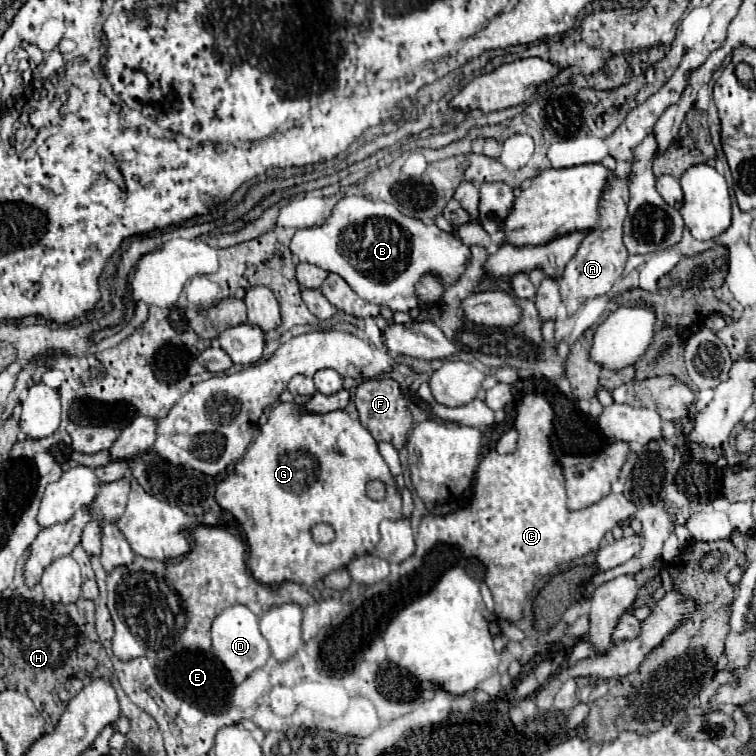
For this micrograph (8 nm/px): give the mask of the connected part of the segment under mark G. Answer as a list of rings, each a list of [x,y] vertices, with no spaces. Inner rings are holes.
[[[280,402],[268,414],[268,422],[260,428],[246,454],[236,462],[234,472],[218,482],[216,500],[220,508],[228,510],[246,534],[248,544],[248,570],[260,582],[268,586],[280,586],[284,582],[300,584],[304,590],[316,588],[316,584],[330,572],[342,570],[358,556],[370,554],[380,540],[378,524],[382,520],[400,520],[402,496],[398,498],[396,478],[378,452],[372,434],[344,410],[330,414],[302,412],[298,404]],[[382,480],[386,484],[384,500],[370,500],[366,496],[366,482]],[[318,522],[326,522],[334,528],[336,538],[330,544],[316,544],[310,528]]]

